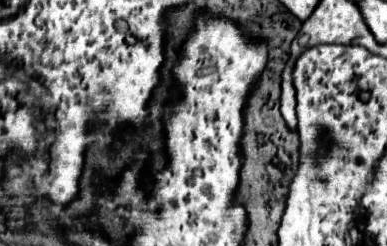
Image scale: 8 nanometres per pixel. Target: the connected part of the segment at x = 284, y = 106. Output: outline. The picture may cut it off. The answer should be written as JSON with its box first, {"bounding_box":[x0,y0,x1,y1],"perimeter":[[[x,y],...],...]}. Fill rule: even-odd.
{"bounding_box":[281,80,297,130],"perimeter":[[[289,80],[281,82],[281,114],[291,130],[297,130],[297,116],[295,116],[295,88]]]}

